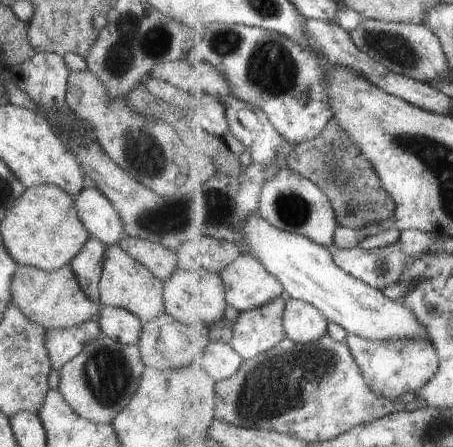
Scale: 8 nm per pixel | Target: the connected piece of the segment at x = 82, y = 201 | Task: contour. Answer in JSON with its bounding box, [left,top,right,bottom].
[73,187,122,244]

